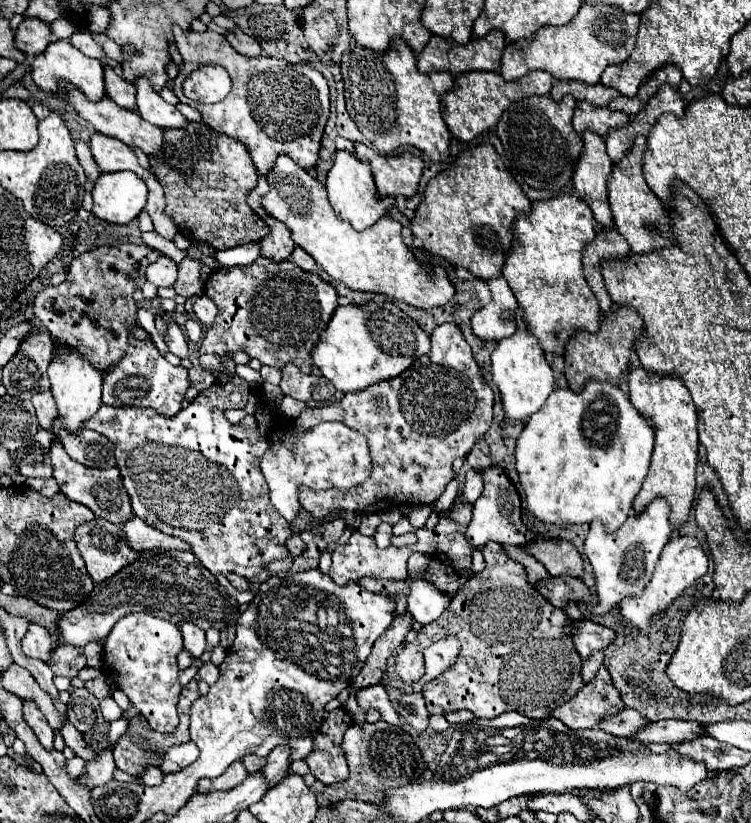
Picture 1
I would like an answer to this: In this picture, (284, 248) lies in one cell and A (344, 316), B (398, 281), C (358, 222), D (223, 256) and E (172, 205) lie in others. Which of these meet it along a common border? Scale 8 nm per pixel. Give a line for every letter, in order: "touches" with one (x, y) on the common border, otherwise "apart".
A: apart
B: touches (286, 226)
C: apart
D: touches (260, 248)
E: touches (268, 231)

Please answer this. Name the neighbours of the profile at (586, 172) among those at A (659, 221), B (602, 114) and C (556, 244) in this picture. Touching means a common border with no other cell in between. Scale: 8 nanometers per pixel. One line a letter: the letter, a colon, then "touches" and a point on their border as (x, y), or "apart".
A: touches (607, 194)
B: touches (593, 131)
C: touches (589, 207)

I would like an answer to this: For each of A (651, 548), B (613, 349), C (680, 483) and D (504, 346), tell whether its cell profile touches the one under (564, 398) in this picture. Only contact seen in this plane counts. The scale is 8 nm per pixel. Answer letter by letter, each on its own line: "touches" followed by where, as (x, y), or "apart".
A: touches (606, 527)
B: touches (595, 379)
C: touches (652, 449)
D: touches (543, 403)

